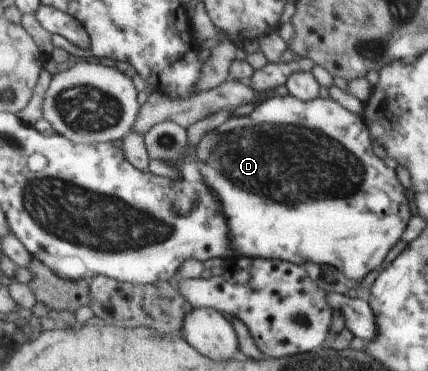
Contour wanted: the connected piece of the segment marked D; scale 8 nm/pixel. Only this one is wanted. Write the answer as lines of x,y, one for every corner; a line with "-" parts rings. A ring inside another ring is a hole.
271,97
247,116
230,118
196,145
204,179
228,209
236,247
248,257
312,261
336,269
338,279
355,282
378,267
408,223
408,203
394,170
376,157
367,125
360,115
340,107
330,97
307,102
292,97
-
204,153
210,153
210,165

